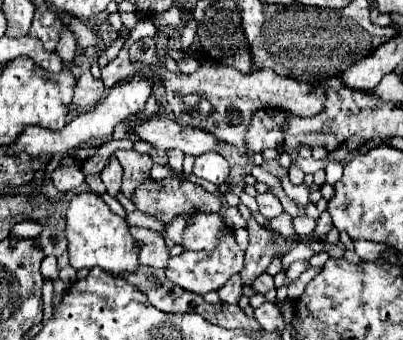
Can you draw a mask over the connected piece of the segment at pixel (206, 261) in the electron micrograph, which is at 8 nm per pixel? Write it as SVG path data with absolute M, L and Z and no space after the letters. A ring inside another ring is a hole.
M226 232L220 238L220 246L218 250L212 252L182 252L180 256L170 258L168 266L166 266L166 276L170 282L174 282L176 286L196 292L196 294L206 294L210 290L218 290L220 286L224 286L224 282L242 270L244 264L244 252L238 248L234 236L230 232Z

